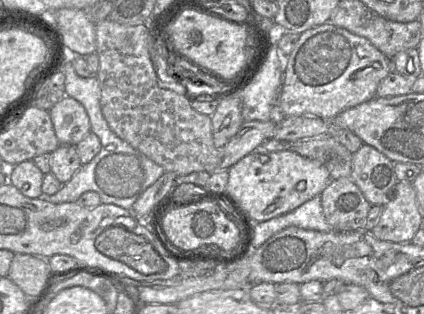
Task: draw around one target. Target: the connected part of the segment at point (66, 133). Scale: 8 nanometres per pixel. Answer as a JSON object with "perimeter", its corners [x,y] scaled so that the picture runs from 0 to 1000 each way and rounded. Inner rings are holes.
{"perimeter":[[[165,306],[146,309],[116,350],[127,424],[144,462],[179,465],[212,417],[198,338]]]}

